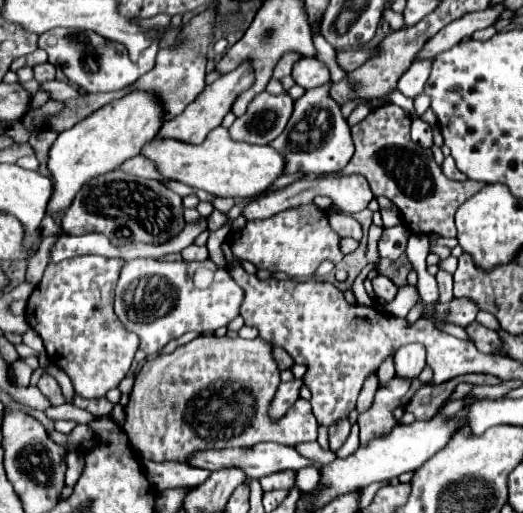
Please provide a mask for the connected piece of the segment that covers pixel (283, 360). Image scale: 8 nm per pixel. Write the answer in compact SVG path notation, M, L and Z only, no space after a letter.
M274 347L274 351L272 351L272 355L274 355L274 359L278 361L278 367L280 369L290 369L292 365L294 365L294 361L292 361L292 357L282 349L282 347Z

